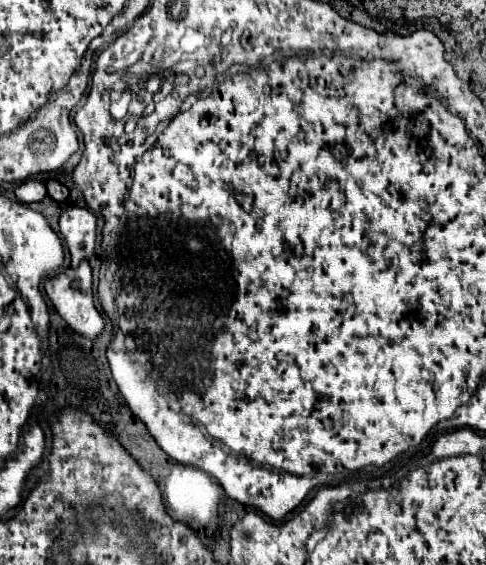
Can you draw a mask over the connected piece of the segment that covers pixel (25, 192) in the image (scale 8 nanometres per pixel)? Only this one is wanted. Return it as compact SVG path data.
M26 180L16 188L16 198L24 204L32 204L32 202L40 202L48 196L44 182L38 180Z

